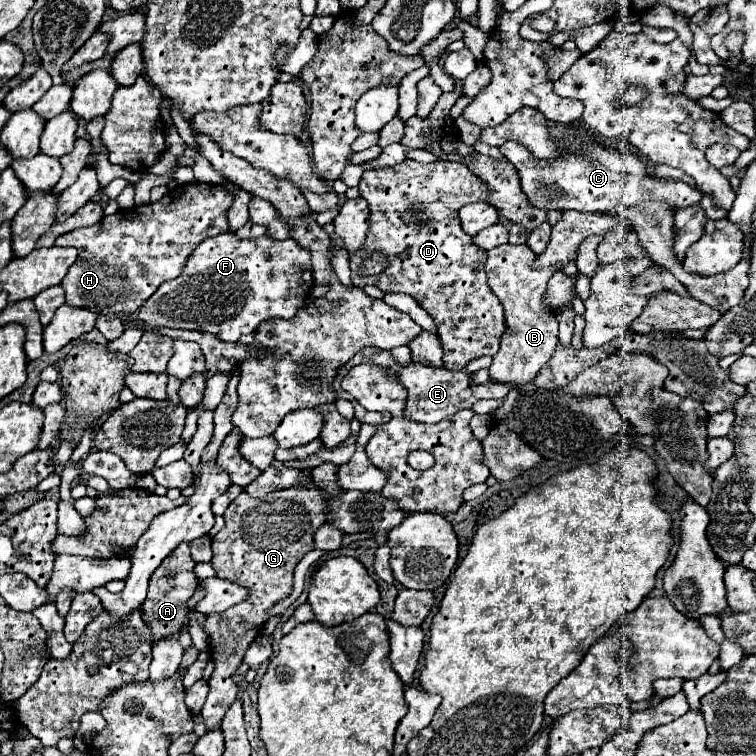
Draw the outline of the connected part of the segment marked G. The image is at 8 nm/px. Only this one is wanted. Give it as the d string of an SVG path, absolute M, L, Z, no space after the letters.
M314 482L308 486L292 486L280 492L272 492L264 498L252 498L246 490L242 490L240 496L226 508L226 526L212 538L214 556L210 564L220 578L250 586L250 596L248 600L228 608L224 614L206 616L204 622L204 630L210 638L210 654L216 662L216 670L208 678L210 692L200 710L208 730L220 728L226 710L236 700L238 686L232 674L242 664L244 652L268 620L268 608L292 592L294 568L302 556L312 550L312 536L326 522L324 510L324 494Z

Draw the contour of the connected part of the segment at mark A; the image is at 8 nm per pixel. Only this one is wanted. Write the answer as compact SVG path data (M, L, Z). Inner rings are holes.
M184 544L184 546L178 546L168 558L164 558L164 562L152 574L150 586L148 586L148 596L146 596L144 604L140 606L140 612L142 612L144 624L150 628L154 642L180 634L182 630L188 628L188 622L190 622L188 614L194 612L194 608L188 608L188 600L194 594L194 588L198 586L198 578L194 574L194 564L196 562L190 558L190 548L188 548L188 544Z

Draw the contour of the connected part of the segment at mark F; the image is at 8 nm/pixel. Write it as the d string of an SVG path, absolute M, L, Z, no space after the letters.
M228 232L200 242L196 250L190 254L182 274L174 280L162 282L162 286L138 310L138 318L152 328L168 326L168 328L200 330L216 334L224 342L236 342L240 336L254 332L266 320L294 318L312 286L314 286L312 254L310 250L302 248L296 240L292 238L272 240L268 236L260 236L256 240L250 238L240 240L236 238L234 232Z

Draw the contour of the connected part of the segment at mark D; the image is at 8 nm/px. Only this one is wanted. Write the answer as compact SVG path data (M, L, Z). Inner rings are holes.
M404 160L396 166L364 170L362 180L358 184L360 196L366 198L370 206L370 230L364 248L360 248L354 256L350 256L350 270L354 286L364 288L366 284L378 286L382 292L402 292L416 298L416 302L434 318L440 334L440 342L444 348L444 368L448 370L462 370L472 358L478 356L494 356L500 346L500 338L506 332L506 320L502 304L498 302L496 294L492 294L486 272L484 272L484 258L486 252L472 242L472 238L460 228L458 210L470 202L488 200L492 190L470 174L468 166L462 162L434 162L422 164L416 160ZM382 252L388 260L388 268L380 274L364 276L362 262L374 254Z

